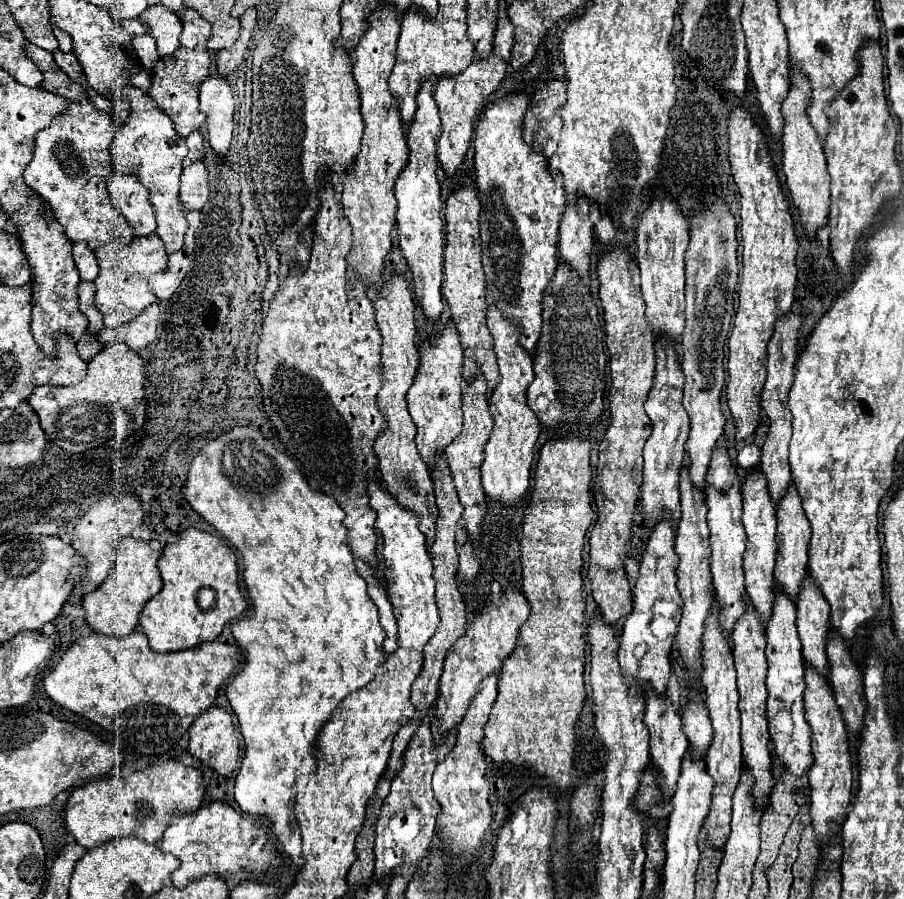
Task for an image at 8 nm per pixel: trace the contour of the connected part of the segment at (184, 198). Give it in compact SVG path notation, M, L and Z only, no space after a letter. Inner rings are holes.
M201 161L189 165L181 173L181 189L179 189L179 201L183 207L183 213L189 211L201 211L209 195L207 187L207 169Z

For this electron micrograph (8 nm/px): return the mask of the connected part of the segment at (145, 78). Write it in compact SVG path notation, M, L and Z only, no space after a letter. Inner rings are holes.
M143 69L137 71L137 73L133 73L133 75L129 75L129 81L131 81L131 85L143 89L145 93L151 89L151 79L149 79L149 75Z

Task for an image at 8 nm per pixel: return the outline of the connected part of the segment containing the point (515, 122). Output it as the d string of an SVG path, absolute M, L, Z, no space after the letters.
M513 95L509 99L503 99L503 101L497 101L497 103L491 103L487 105L487 109L483 111L477 127L475 127L475 141L473 141L473 149L475 149L475 183L477 183L477 195L479 195L479 201L481 201L481 249L483 249L483 267L485 267L485 281L487 281L487 289L489 289L489 295L491 295L491 303L503 313L505 319L509 319L513 325L517 325L521 329L521 337L519 337L519 343L531 353L535 355L535 349L537 349L537 341L541 337L541 303L543 303L543 297L545 293L549 291L549 283L557 271L557 263L559 263L559 257L557 257L557 243L559 243L559 225L561 225L561 219L563 219L563 213L565 213L565 189L563 189L563 179L557 177L557 181L549 175L549 169L547 169L547 161L541 153L533 153L533 149L523 141L521 137L521 121L523 121L523 115L525 115L525 109L527 109L527 97L525 95Z

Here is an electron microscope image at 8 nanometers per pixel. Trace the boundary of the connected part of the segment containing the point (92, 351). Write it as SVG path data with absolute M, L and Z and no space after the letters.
M85 333L85 335L79 339L79 343L77 343L77 351L79 351L79 357L81 357L83 361L91 361L91 359L101 351L101 345L99 345L99 341L97 341L93 335Z

